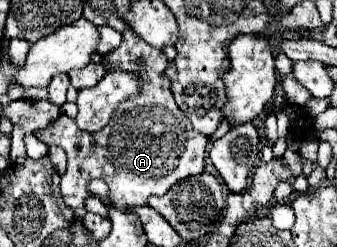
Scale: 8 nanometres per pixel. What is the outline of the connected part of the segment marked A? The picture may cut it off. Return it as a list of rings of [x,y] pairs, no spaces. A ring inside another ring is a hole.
[[[130,30],[122,34],[120,44],[120,48],[104,56],[106,72],[128,70],[142,80],[142,86],[136,96],[116,106],[108,126],[96,134],[84,134],[70,116],[62,114],[46,128],[34,132],[44,144],[60,146],[66,152],[67,169],[61,176],[60,191],[64,204],[76,218],[84,218],[84,200],[90,196],[86,186],[92,178],[102,178],[108,184],[112,204],[118,210],[130,210],[134,206],[144,206],[150,196],[162,196],[178,180],[204,172],[208,138],[192,130],[190,120],[172,98],[170,78],[166,76],[170,60],[162,50],[140,42]]]

